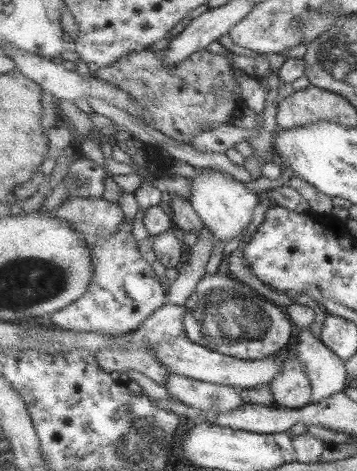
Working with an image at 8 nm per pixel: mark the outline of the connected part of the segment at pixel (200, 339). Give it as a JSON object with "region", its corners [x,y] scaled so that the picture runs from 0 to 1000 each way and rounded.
{"region":[[[619,577],[563,594],[555,616],[521,648],[521,711],[538,726],[681,764],[737,764],[784,756],[821,722],[826,688],[798,654],[737,633],[714,611],[658,586]]]}

